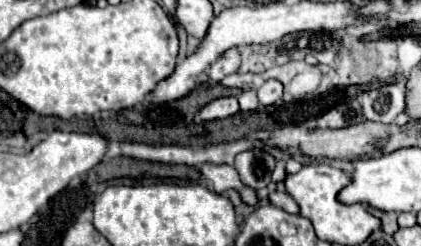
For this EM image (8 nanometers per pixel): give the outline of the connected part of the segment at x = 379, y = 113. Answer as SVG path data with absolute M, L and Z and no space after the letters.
M397 83L381 85L379 89L359 95L359 103L369 121L393 123L395 117L405 111L405 89Z

